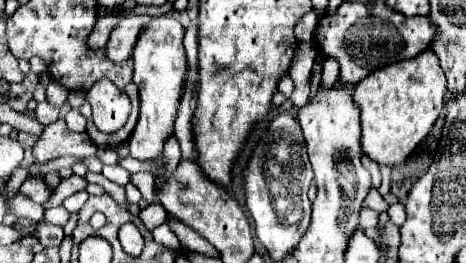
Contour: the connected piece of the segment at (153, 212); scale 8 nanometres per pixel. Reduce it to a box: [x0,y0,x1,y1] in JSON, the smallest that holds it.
[140,204,166,232]

